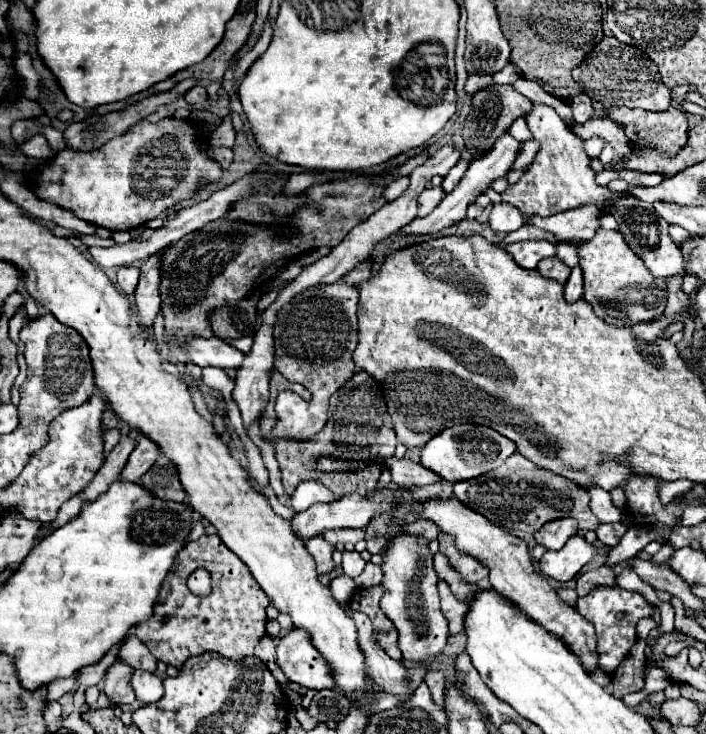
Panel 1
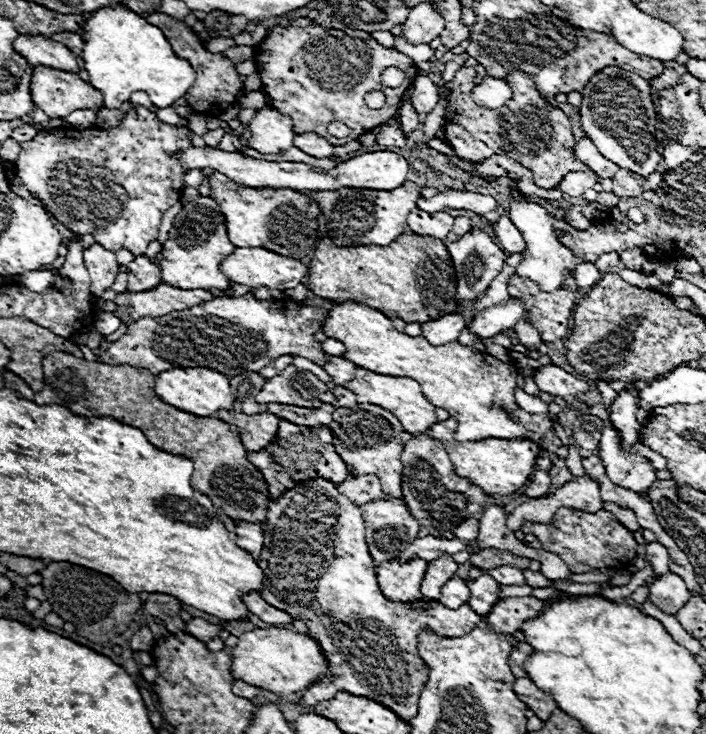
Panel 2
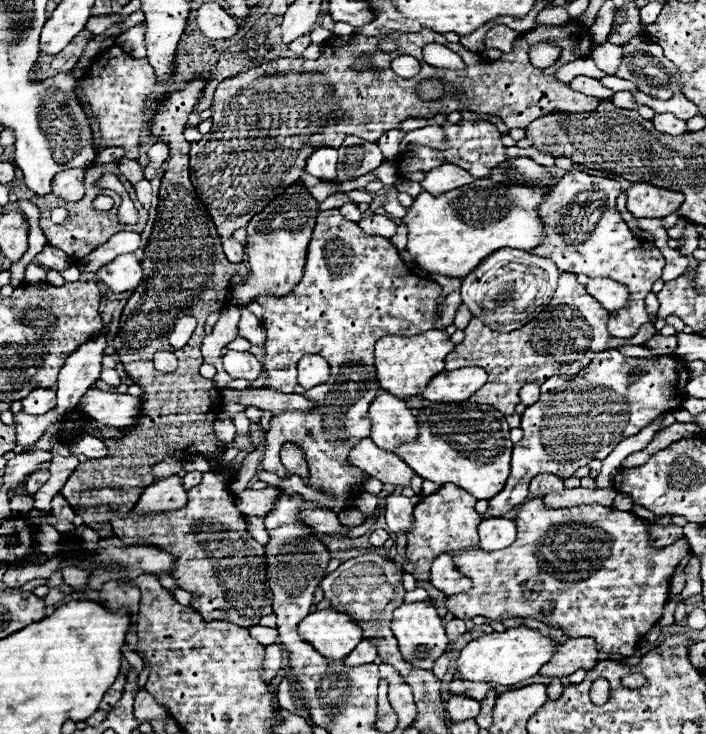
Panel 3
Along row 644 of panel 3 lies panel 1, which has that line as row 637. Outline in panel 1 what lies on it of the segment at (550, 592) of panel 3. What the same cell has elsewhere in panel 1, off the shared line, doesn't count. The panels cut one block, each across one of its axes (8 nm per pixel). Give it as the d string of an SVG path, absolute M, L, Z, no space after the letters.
M620 586L614 588L596 588L588 596L578 600L578 612L594 624L596 636L598 636L598 656L600 656L600 668L608 674L612 674L618 664L626 658L630 646L636 642L636 622L644 616L652 616L654 606L648 604L640 594L628 592Z

